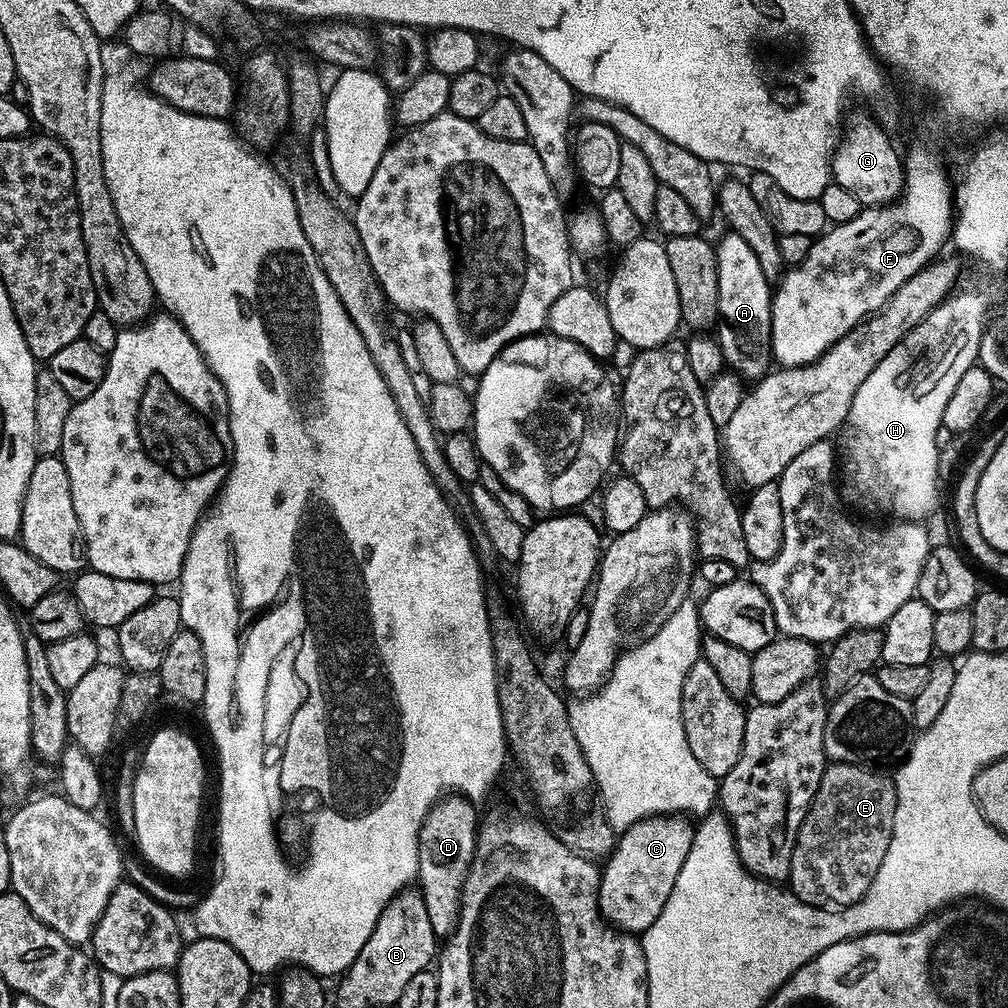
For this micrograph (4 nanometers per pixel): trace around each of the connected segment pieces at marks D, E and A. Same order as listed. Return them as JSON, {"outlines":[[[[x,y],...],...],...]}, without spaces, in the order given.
{"outlines":[[[[448,794],[436,801],[419,830],[418,890],[426,903],[430,926],[438,938],[451,936],[460,916],[461,890],[476,856],[479,836],[477,805],[459,794]]],[[[829,763],[822,774],[822,782],[818,782],[818,790],[814,794],[812,804],[808,807],[806,818],[796,835],[794,842],[794,854],[790,858],[790,874],[787,883],[792,893],[802,902],[819,908],[832,908],[858,902],[870,890],[870,882],[874,882],[874,874],[878,874],[878,866],[882,866],[882,858],[886,858],[886,849],[890,846],[890,838],[894,830],[894,810],[896,809],[896,785],[891,775],[883,776],[883,771],[872,766],[862,764],[837,764]]],[[[731,230],[715,241],[718,262],[718,339],[725,365],[748,382],[761,380],[773,367],[772,294],[773,285],[762,274],[754,250]]]]}

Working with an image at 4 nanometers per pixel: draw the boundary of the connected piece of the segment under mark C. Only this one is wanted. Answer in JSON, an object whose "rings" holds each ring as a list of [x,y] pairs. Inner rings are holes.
{"rings":[[[680,814],[671,816],[651,816],[649,820],[640,820],[619,835],[616,848],[603,865],[599,886],[600,913],[607,923],[619,931],[629,934],[642,934],[653,925],[670,898],[670,893],[677,882],[682,862],[689,854],[695,836],[691,819]]]}

